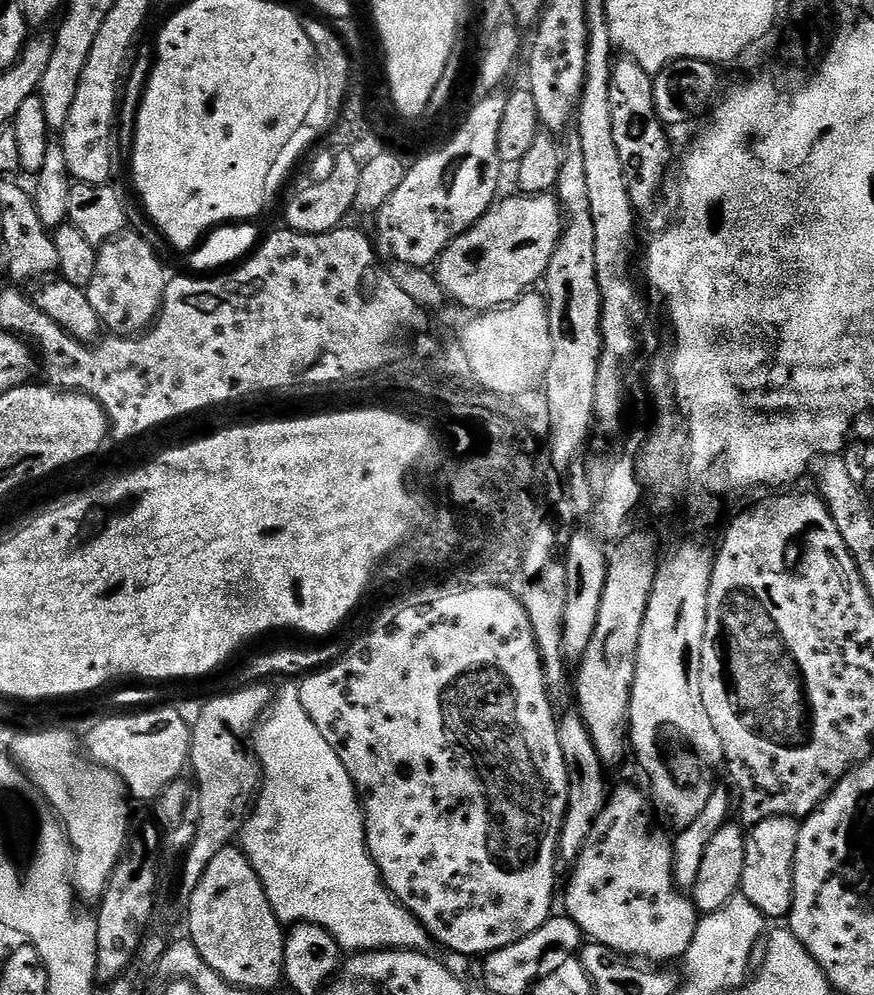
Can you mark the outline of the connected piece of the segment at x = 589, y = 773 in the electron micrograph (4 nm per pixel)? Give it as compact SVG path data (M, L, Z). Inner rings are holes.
M578 714L559 717L558 742L562 746L562 758L566 762L566 774L568 775L568 806L564 815L564 826L560 831L558 856L561 861L575 862L590 834L592 824L606 803L606 791L604 792L606 768L601 764L596 747L593 746L586 726Z

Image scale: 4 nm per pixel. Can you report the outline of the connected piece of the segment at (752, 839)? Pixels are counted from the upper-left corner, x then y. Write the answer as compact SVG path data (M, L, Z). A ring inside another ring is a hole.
M776 816L755 825L747 833L744 849L746 866L743 870L740 892L754 904L766 918L787 917L794 898L794 872L796 847L801 821L791 816Z

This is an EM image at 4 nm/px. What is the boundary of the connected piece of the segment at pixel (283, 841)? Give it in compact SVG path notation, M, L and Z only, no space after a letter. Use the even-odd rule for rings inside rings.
M292 686L292 688L284 688L281 692L277 691L275 693L274 703L271 705L270 711L254 729L255 740L254 756L258 761L258 772L262 779L258 784L258 795L254 801L254 807L242 829L242 847L244 853L248 856L249 862L254 866L254 870L266 890L266 898L270 898L270 906L280 923L285 926L294 924L317 924L322 926L339 942L341 949L352 954L357 952L379 952L381 950L427 949L427 944L430 944L428 931L416 921L407 908L404 908L395 899L384 884L379 868L368 849L368 828L364 824L362 797L356 791L356 783L350 778L346 766L342 766L342 758L338 758L338 754L334 754L334 750L330 750L330 742L326 742L326 738L322 738L318 726L314 726L314 722L310 722L310 714L306 714L306 706L302 706L299 687Z

